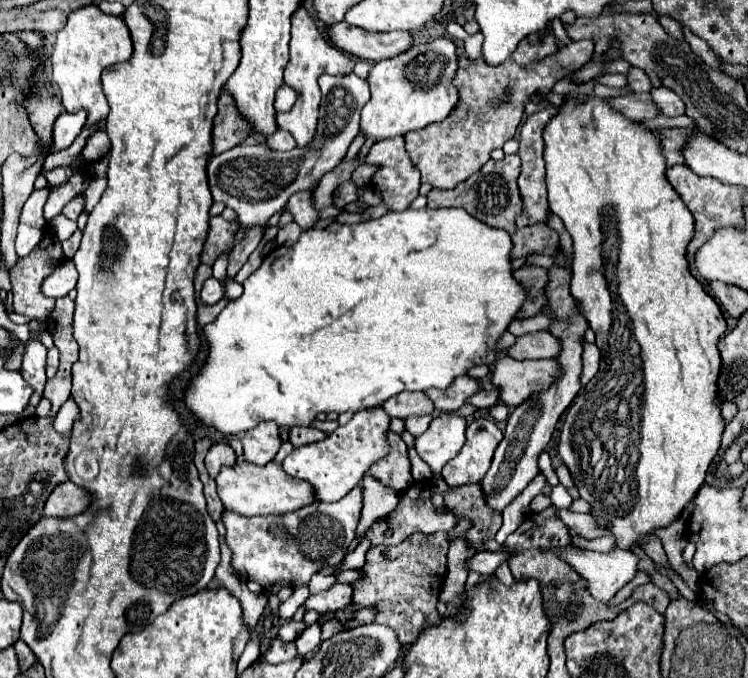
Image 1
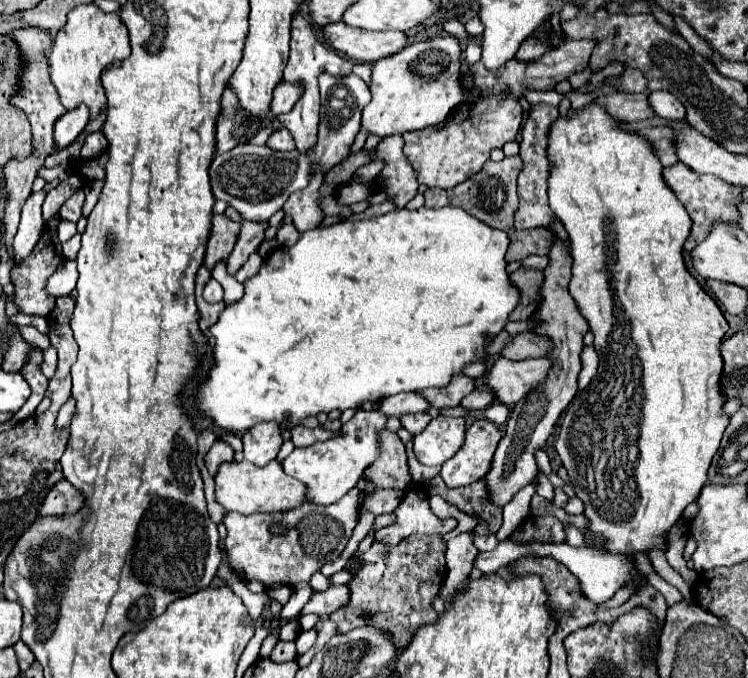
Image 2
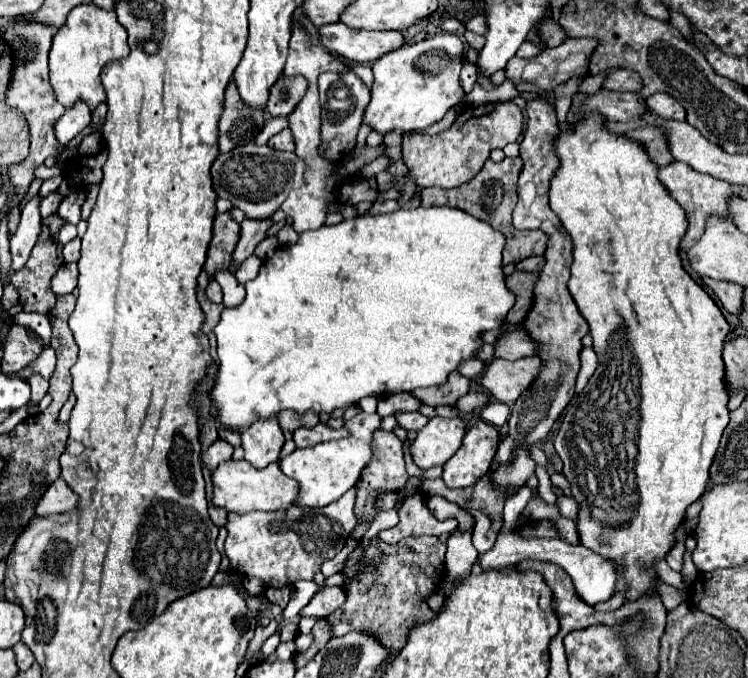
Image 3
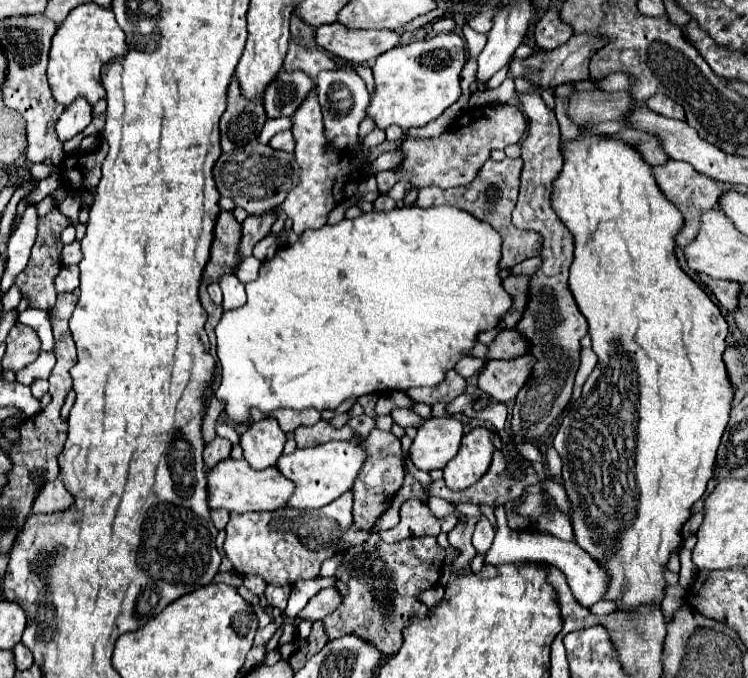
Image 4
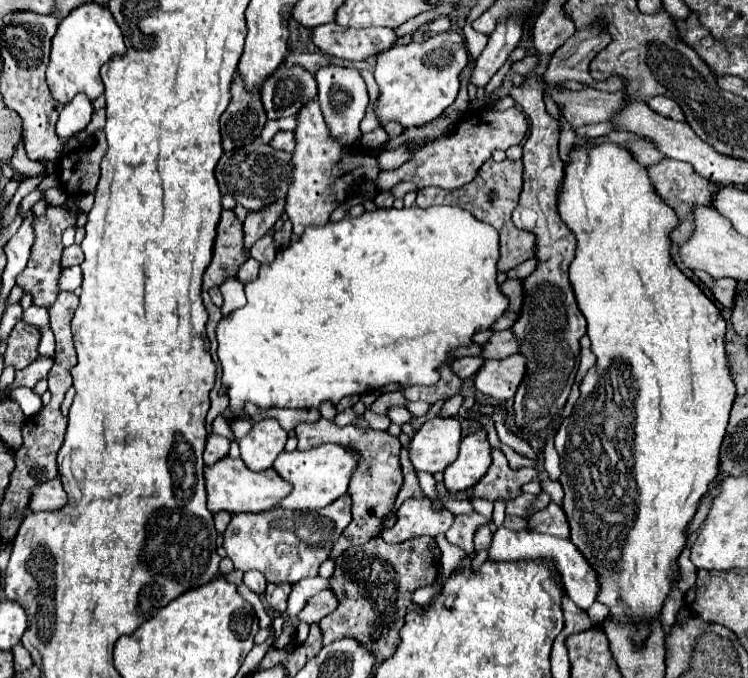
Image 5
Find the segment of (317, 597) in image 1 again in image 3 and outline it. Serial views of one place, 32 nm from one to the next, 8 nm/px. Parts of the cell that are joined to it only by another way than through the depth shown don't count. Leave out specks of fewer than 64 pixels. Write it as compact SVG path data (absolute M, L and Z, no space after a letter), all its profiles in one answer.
M332 586L332 588L322 588L318 594L314 594L314 598L306 604L306 608L302 608L300 616L314 616L314 618L326 618L330 616L336 608L340 608L346 600L346 594L342 592L340 586Z

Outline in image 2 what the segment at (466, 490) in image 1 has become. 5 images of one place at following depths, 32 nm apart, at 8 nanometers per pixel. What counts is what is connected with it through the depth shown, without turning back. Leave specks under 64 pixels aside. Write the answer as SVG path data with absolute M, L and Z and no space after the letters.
M441 476L425 482L424 488L430 495L440 494L450 504L456 504L460 510L472 516L482 516L488 522L490 532L498 532L502 526L502 508L488 500L488 488L484 488L484 480L478 480L464 488L448 488Z

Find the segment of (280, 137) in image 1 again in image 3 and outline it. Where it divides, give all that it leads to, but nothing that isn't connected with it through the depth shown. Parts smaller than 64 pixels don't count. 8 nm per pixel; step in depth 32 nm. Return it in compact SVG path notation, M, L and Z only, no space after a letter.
M282 130L278 134L274 134L268 142L270 148L274 150L286 150L286 152L294 152L294 138L292 138L292 132L290 130Z

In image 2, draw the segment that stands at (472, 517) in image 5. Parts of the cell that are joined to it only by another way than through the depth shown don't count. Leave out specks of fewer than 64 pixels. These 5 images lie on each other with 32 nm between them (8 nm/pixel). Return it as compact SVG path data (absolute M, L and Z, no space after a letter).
M458 534L447 541L446 546L445 558L448 576L446 576L446 584L440 592L444 600L454 598L454 594L458 594L458 590L464 588L464 582L470 576L474 558L478 556L478 550L474 548L470 534Z

